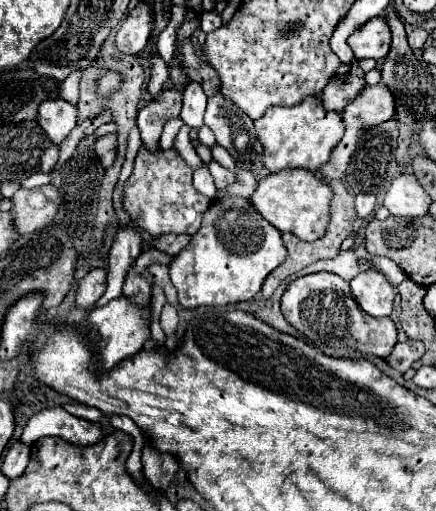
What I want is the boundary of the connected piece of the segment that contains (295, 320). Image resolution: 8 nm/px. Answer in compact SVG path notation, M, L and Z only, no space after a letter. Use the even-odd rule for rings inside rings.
M316 272L290 282L282 296L284 318L318 348L352 348L362 354L388 358L396 346L396 324L392 318L372 318L356 304L350 286L336 274Z

